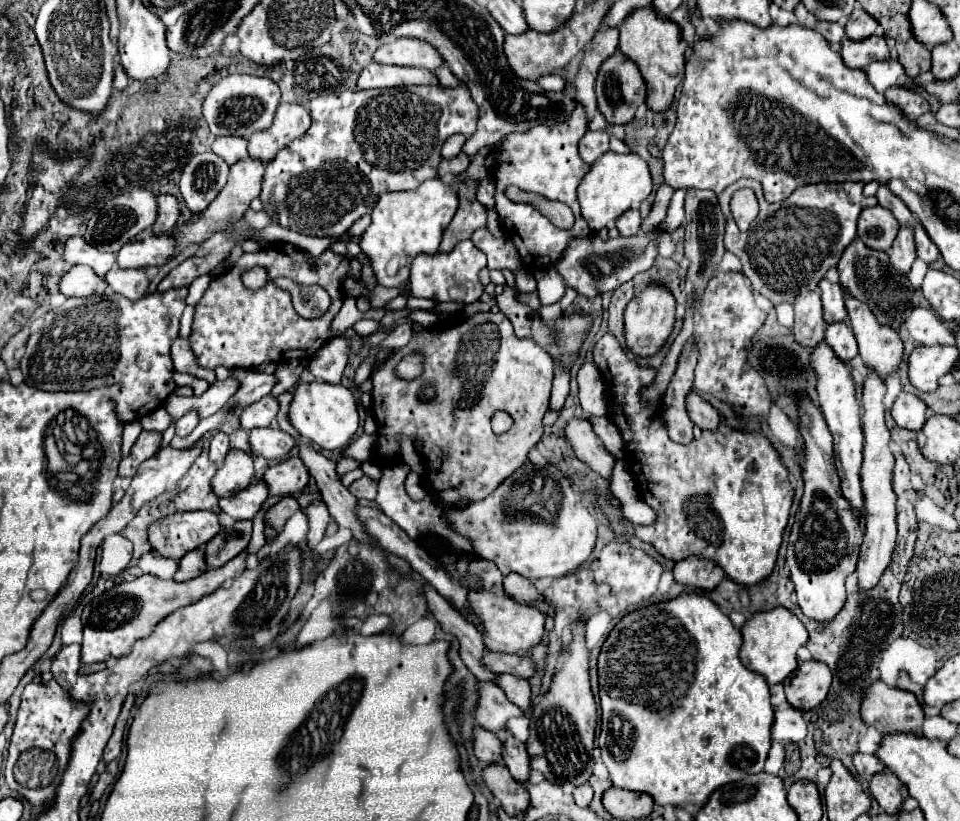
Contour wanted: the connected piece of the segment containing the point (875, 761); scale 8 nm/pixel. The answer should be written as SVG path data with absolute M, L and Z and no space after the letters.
M855 754L853 764L855 764L859 776L863 776L865 780L869 780L873 774L885 770L885 764L877 756L871 756L871 754Z

